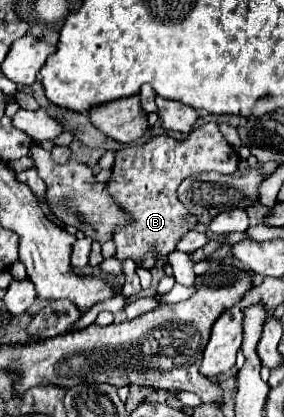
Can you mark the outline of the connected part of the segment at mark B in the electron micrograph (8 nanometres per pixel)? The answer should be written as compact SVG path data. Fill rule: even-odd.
M217 123L201 125L199 129L191 131L183 141L177 141L169 135L161 135L161 137L151 139L145 145L129 145L129 147L117 151L113 175L107 183L107 187L109 187L111 197L133 217L133 223L125 225L125 227L117 227L117 231L113 235L113 243L117 245L115 257L119 257L119 259L141 259L145 255L145 251L149 251L149 249L155 249L159 253L159 257L167 257L171 251L175 251L177 239L181 239L181 235L185 235L187 231L195 229L195 225L199 223L199 219L185 205L181 205L181 201L177 199L179 183L185 177L189 177L193 173L201 173L201 171L233 173L237 169L237 163L239 163L237 151L225 141Z

